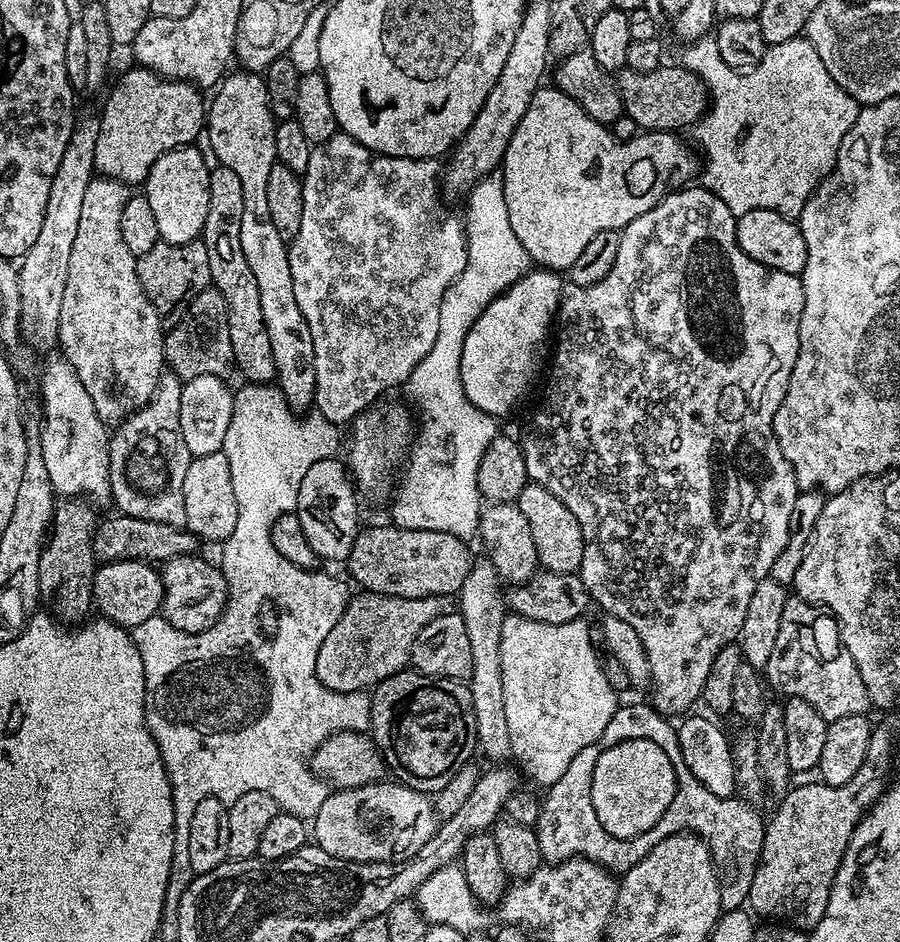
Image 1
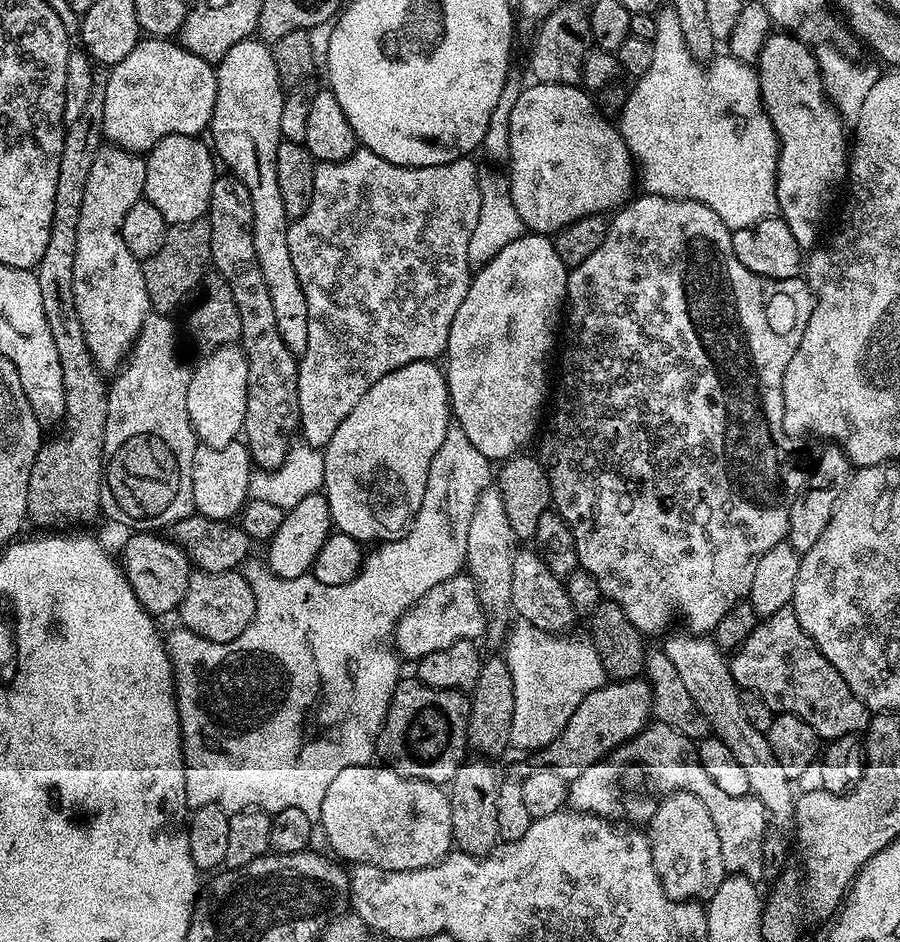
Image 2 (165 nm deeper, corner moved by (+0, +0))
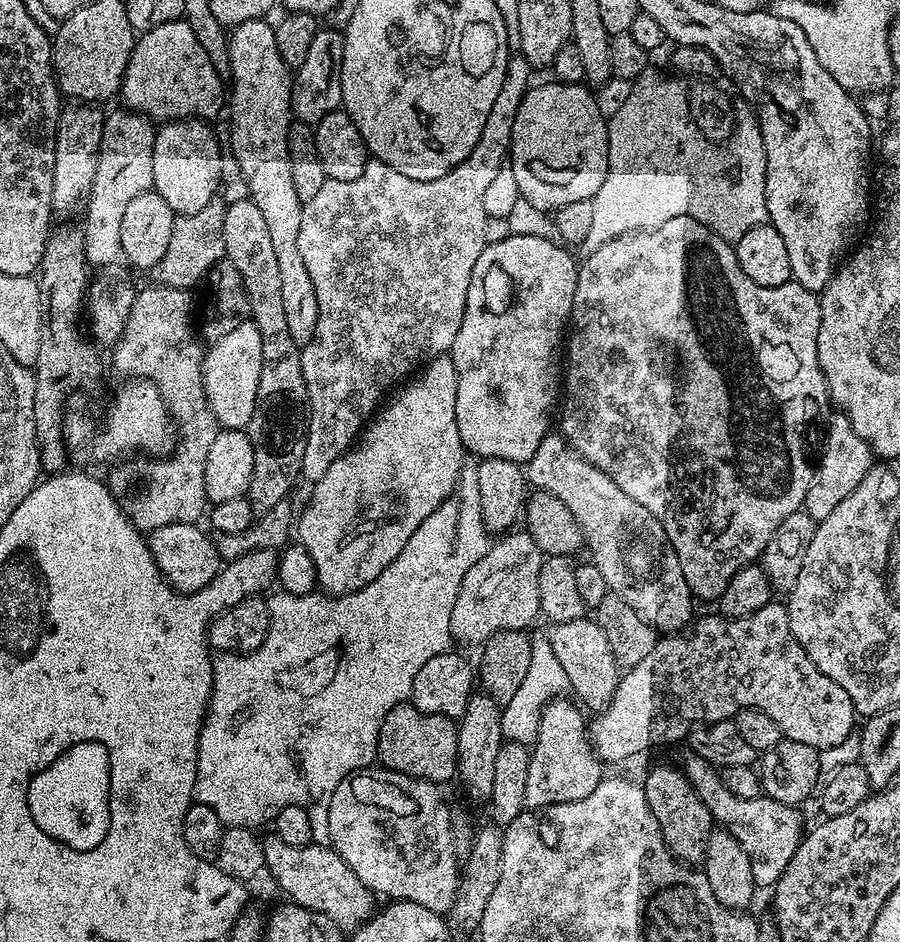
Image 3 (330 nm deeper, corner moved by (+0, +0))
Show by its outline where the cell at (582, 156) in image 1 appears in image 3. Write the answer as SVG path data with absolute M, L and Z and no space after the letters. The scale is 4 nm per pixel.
M547 83L541 88L529 87L512 120L510 173L517 183L519 199L540 212L551 214L557 208L570 206L570 202L591 200L598 186L602 186L608 169L608 125L596 106L597 97L583 83Z

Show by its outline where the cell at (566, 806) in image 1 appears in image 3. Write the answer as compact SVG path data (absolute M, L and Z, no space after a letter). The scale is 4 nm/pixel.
M688 754L684 764L682 763L682 771L694 786L698 798L702 798L713 821L723 831L729 832L738 842L738 846L742 846L742 850L746 850L746 858L750 858L750 874L754 874L757 889L771 889L775 886L800 845L801 809L771 800L763 794L758 798L734 798L734 794L730 794L730 790L722 786L719 771L695 754Z

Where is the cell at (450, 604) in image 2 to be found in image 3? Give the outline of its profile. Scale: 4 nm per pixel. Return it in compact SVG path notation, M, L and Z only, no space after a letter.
M527 530L516 531L501 535L462 578L452 610L452 634L457 641L479 645L502 630L531 629L532 619L540 616L538 574L545 555Z

